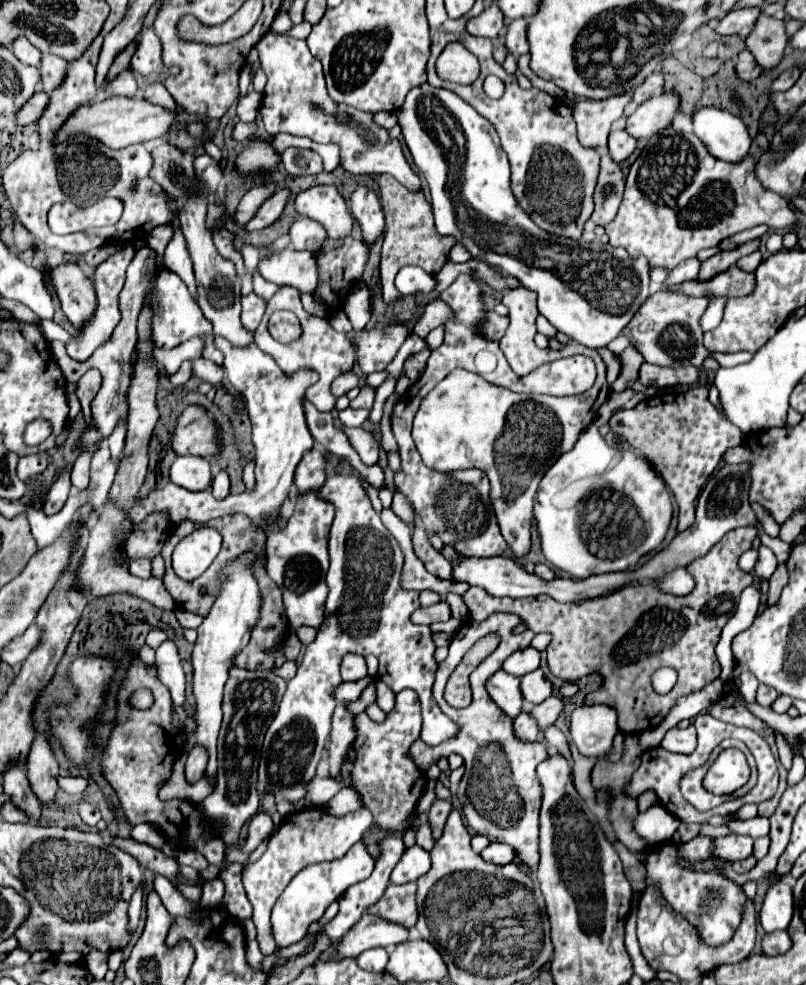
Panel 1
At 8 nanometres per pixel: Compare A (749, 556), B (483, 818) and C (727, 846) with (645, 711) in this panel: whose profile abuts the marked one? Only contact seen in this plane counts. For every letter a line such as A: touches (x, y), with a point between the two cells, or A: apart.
A: touches (738, 561)
B: touches (506, 613)
C: apart

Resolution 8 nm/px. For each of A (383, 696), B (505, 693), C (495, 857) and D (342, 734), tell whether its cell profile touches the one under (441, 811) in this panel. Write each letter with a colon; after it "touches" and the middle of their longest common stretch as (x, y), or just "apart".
A: apart
B: apart
C: apart
D: apart

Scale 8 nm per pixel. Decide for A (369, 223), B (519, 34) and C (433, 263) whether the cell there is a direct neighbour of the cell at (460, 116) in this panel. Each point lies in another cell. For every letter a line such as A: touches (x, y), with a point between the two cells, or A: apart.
A: apart
B: apart
C: touches (435, 226)

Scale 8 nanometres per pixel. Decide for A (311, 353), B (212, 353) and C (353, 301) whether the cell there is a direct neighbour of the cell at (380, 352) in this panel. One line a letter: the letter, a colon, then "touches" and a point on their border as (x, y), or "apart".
A: touches (346, 334)
B: apart
C: touches (350, 321)

